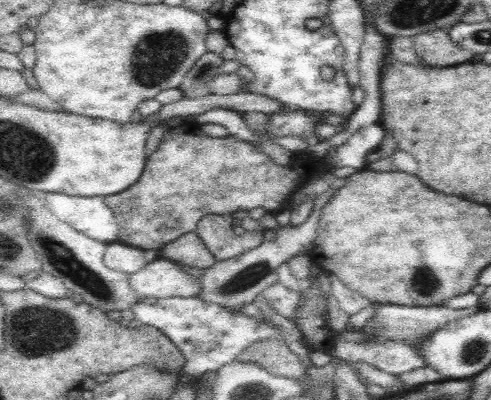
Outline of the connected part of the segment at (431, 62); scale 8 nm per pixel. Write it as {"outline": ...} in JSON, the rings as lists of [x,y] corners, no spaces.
{"outline":[[[450,27],[437,28],[431,31],[426,31],[420,34],[415,34],[412,37],[416,53],[420,57],[420,61],[430,67],[450,67],[463,63],[472,62],[475,58],[475,53],[470,52],[466,48],[461,48],[450,39]]]}

